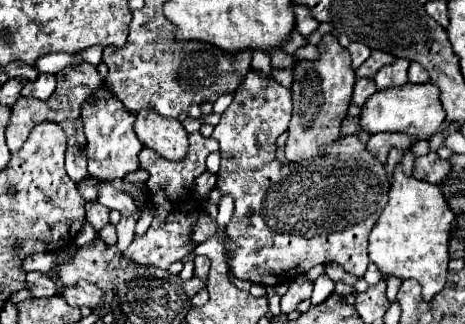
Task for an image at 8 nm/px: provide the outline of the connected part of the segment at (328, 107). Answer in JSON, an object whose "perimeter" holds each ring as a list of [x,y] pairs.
{"perimeter":[[[326,33],[316,47],[320,53],[318,59],[296,61],[296,65],[292,67],[294,111],[284,149],[286,149],[286,159],[294,163],[318,157],[320,145],[332,143],[340,137],[340,123],[348,111],[352,87],[356,81],[350,53],[338,43],[338,39],[332,33]]]}

